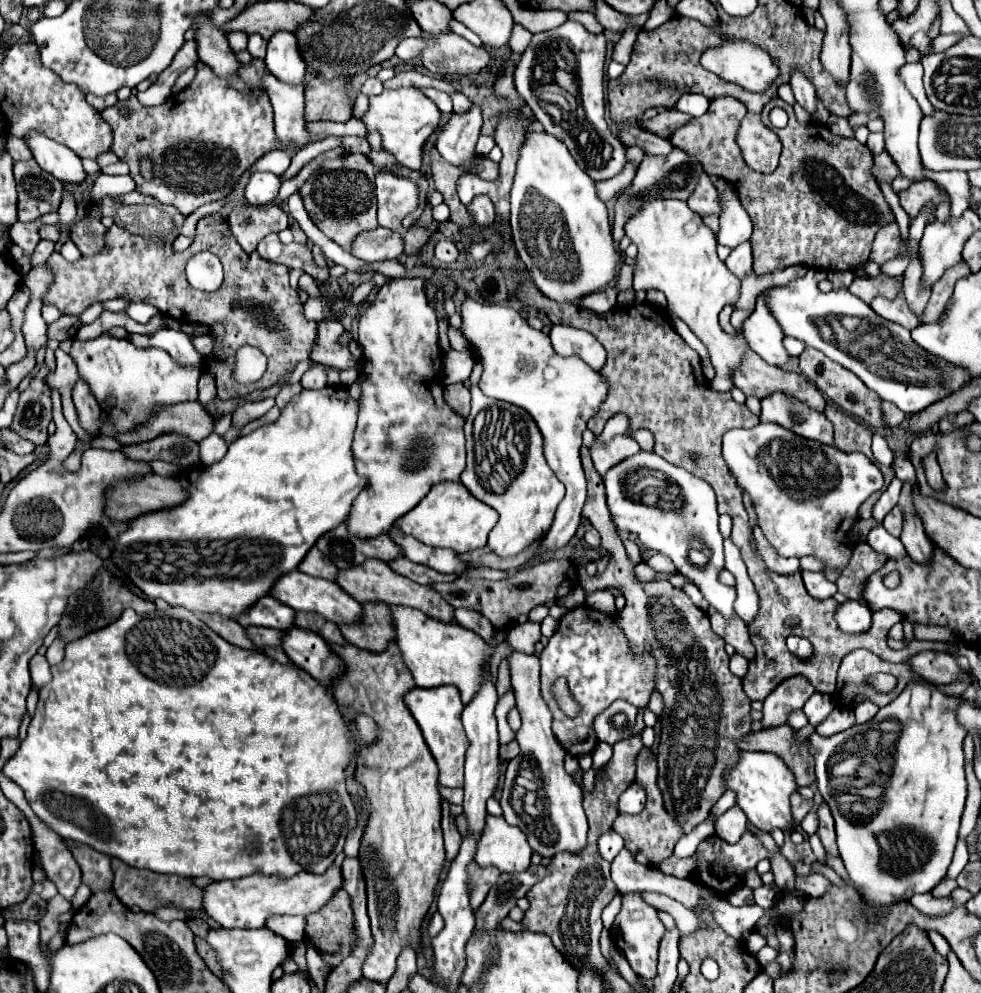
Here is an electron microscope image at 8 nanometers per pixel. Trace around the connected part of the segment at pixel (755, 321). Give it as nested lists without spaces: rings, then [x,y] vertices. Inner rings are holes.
[[[757,296],[755,312],[745,320],[743,334],[753,352],[757,352],[767,364],[785,368],[789,364],[789,354],[783,346],[783,330],[777,320],[769,314],[763,296]]]

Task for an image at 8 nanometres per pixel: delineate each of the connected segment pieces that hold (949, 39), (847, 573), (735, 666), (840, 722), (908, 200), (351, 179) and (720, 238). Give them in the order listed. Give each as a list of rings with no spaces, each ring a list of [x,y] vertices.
[[[939,34],[939,36],[935,38],[933,52],[941,52],[941,50],[953,46],[953,44],[959,42],[959,40],[963,40],[963,34]]]
[[[857,544],[849,566],[837,578],[839,592],[843,596],[863,602],[863,596],[861,596],[863,580],[867,580],[867,576],[871,576],[871,572],[879,570],[885,564],[885,560],[887,560],[887,556],[875,552],[869,544]]]
[[[735,654],[735,656],[731,656],[731,672],[735,674],[735,676],[739,676],[739,678],[743,678],[745,674],[747,674],[747,666],[749,666],[749,662],[741,656],[741,654]]]
[[[835,708],[831,712],[831,716],[817,726],[817,732],[821,736],[831,736],[831,734],[837,734],[837,732],[843,732],[847,728],[851,728],[855,724],[855,714],[851,708]]]
[[[921,180],[911,184],[907,190],[899,192],[900,204],[906,210],[911,219],[914,219],[921,212],[925,204],[941,204],[943,200],[949,200],[949,194],[943,192],[939,184],[933,180]]]
[[[347,154],[345,158],[321,164],[315,174],[299,188],[305,210],[315,226],[337,242],[341,248],[351,250],[351,240],[363,232],[377,226],[377,198],[375,198],[375,166],[363,154]]]
[[[717,180],[715,188],[717,188],[721,202],[723,202],[723,210],[719,216],[721,230],[717,234],[717,242],[725,244],[729,248],[749,242],[751,232],[753,232],[753,224],[751,224],[751,218],[747,216],[745,208],[739,204],[737,192],[725,180]]]

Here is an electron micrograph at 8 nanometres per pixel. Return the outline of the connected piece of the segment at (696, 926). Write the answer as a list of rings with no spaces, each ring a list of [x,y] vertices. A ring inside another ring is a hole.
[[[645,892],[643,898],[645,898],[647,904],[651,904],[651,906],[655,906],[655,908],[661,908],[661,910],[669,912],[669,914],[675,918],[677,928],[679,928],[679,936],[681,936],[681,938],[683,938],[683,936],[691,936],[691,934],[695,934],[697,930],[705,928],[705,922],[701,922],[699,916],[697,916],[695,912],[683,908],[683,904],[671,900],[671,898],[663,896],[663,894]]]

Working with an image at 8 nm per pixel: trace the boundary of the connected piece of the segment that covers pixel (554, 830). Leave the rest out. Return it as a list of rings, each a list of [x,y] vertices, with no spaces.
[[[513,652],[511,662],[511,686],[517,696],[517,708],[521,712],[521,728],[517,730],[519,754],[509,760],[505,772],[505,786],[501,794],[503,818],[523,830],[529,846],[545,858],[553,858],[559,852],[577,854],[587,846],[587,816],[583,810],[583,792],[563,768],[565,750],[551,732],[551,712],[539,696],[539,656]]]

